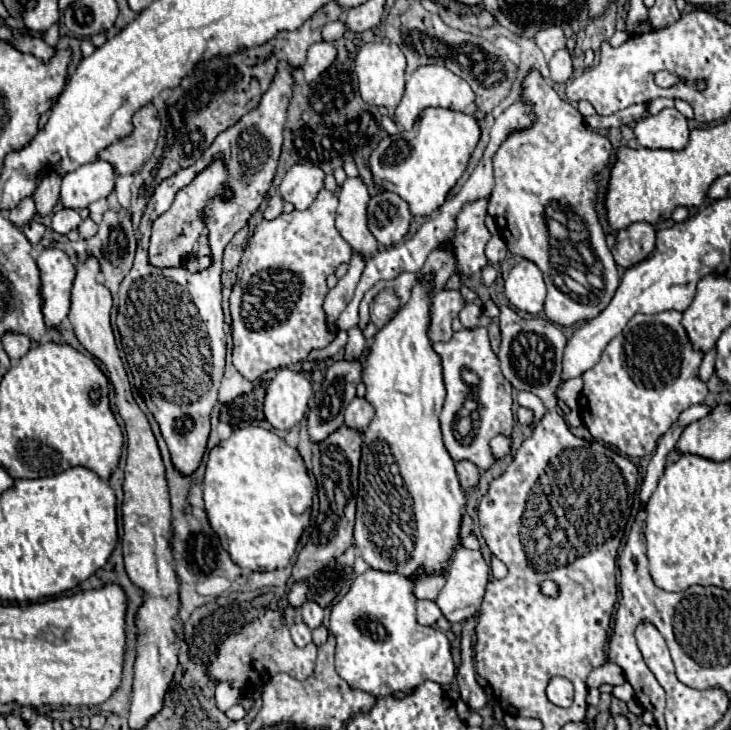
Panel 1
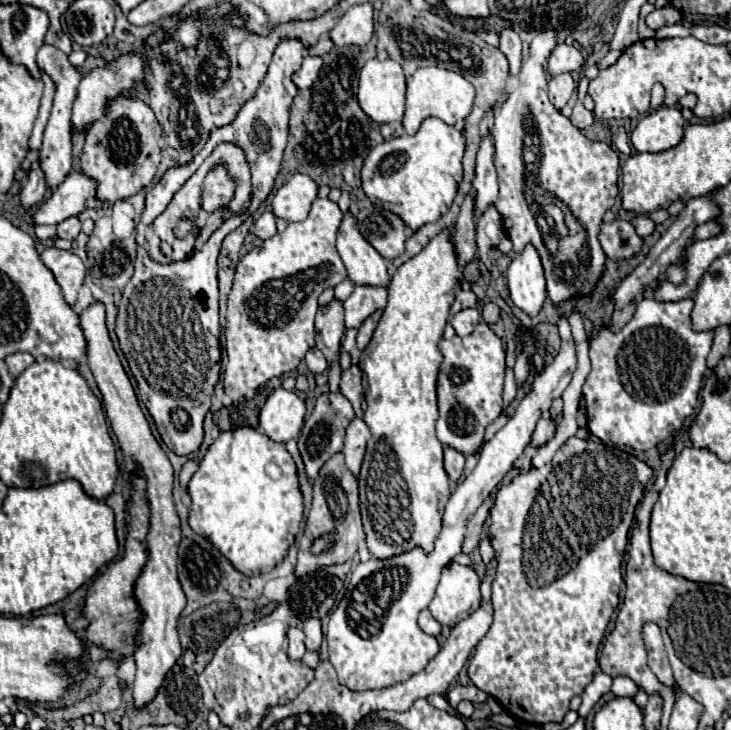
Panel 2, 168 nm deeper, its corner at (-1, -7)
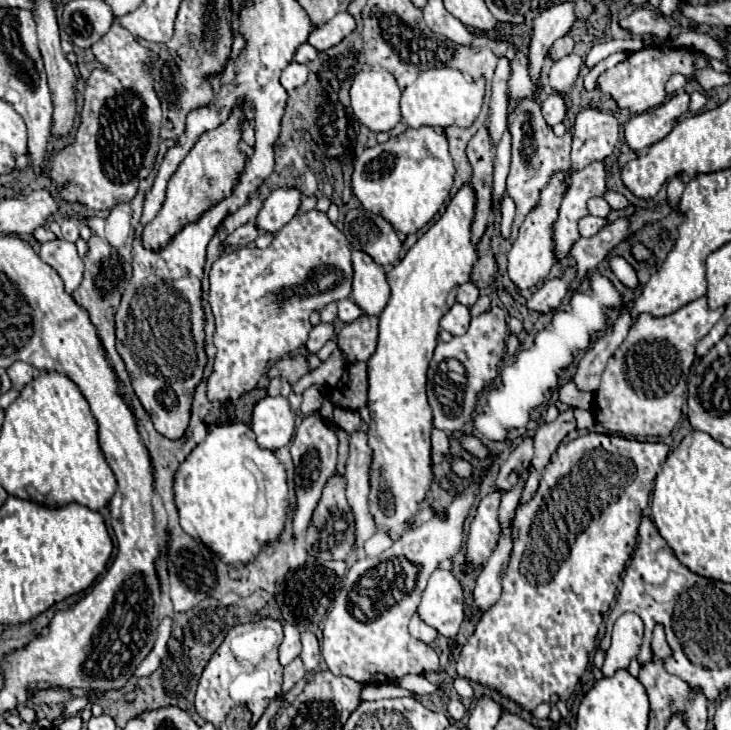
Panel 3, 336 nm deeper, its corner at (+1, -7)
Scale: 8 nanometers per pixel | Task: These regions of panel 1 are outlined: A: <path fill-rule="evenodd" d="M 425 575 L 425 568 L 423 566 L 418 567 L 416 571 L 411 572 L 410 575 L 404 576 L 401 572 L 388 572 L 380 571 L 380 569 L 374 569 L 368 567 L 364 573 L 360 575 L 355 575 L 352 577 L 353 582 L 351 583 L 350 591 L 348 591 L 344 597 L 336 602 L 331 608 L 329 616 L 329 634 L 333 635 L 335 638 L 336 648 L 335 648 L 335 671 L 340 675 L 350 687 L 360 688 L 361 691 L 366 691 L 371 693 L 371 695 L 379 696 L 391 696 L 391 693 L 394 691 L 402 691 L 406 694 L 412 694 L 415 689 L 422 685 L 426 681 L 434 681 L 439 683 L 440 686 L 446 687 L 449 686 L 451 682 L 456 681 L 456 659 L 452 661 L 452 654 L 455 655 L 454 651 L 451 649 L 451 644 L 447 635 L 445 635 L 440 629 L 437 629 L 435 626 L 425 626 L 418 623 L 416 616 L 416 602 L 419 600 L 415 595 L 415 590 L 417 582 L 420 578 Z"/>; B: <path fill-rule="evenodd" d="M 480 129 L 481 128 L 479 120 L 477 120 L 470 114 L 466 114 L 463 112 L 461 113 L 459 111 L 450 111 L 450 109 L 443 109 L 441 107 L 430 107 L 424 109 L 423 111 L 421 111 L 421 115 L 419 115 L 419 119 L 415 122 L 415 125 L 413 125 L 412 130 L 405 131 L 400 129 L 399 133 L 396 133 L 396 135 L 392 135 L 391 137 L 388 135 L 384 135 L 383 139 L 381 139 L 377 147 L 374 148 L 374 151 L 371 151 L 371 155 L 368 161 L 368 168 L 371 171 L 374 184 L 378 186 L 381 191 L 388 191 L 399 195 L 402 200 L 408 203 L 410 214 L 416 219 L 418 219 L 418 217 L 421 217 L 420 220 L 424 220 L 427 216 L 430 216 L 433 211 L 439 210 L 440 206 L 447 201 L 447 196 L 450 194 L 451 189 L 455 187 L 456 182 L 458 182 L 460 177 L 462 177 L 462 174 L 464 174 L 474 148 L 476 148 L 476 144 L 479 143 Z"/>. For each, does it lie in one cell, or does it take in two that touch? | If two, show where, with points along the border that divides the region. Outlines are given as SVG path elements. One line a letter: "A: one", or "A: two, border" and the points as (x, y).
A: one
B: one

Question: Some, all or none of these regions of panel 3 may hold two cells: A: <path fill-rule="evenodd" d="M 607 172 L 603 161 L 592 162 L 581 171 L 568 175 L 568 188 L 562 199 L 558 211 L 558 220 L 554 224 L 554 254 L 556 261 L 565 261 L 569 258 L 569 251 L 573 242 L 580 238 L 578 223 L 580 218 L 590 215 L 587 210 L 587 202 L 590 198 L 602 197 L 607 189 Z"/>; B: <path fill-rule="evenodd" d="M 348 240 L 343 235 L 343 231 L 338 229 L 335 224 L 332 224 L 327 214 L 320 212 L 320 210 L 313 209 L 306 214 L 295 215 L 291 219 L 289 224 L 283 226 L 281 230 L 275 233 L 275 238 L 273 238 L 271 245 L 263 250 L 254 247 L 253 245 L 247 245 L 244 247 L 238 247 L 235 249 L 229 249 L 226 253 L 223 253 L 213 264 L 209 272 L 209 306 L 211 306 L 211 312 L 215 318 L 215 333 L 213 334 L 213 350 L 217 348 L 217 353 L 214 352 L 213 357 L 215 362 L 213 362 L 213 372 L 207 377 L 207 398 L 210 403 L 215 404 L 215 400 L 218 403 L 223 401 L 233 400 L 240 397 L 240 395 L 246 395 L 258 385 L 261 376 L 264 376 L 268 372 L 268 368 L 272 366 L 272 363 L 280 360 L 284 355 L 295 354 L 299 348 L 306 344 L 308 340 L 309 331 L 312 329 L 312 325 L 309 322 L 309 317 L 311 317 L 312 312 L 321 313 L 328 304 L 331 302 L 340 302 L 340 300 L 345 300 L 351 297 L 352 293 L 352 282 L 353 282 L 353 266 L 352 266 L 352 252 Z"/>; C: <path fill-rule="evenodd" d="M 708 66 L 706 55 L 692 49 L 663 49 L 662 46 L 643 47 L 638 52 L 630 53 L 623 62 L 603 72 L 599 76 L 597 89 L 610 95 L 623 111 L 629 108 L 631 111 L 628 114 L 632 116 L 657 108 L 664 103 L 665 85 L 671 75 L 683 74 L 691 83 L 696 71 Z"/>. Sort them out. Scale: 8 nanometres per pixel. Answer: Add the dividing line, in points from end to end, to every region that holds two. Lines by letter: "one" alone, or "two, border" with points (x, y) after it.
A: one
B: one
C: one

